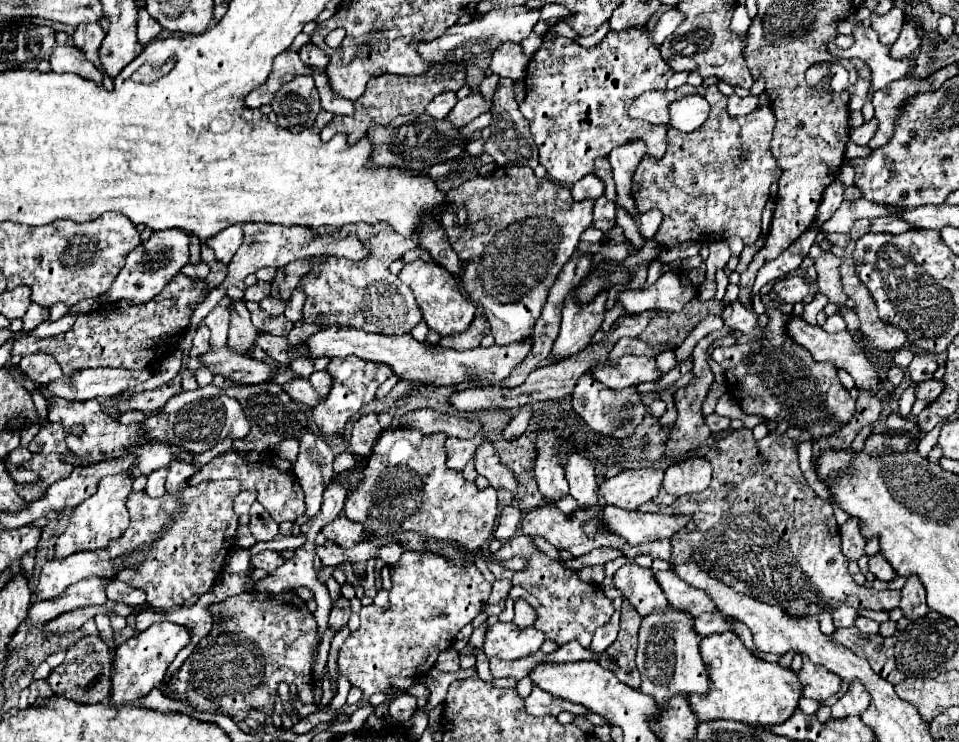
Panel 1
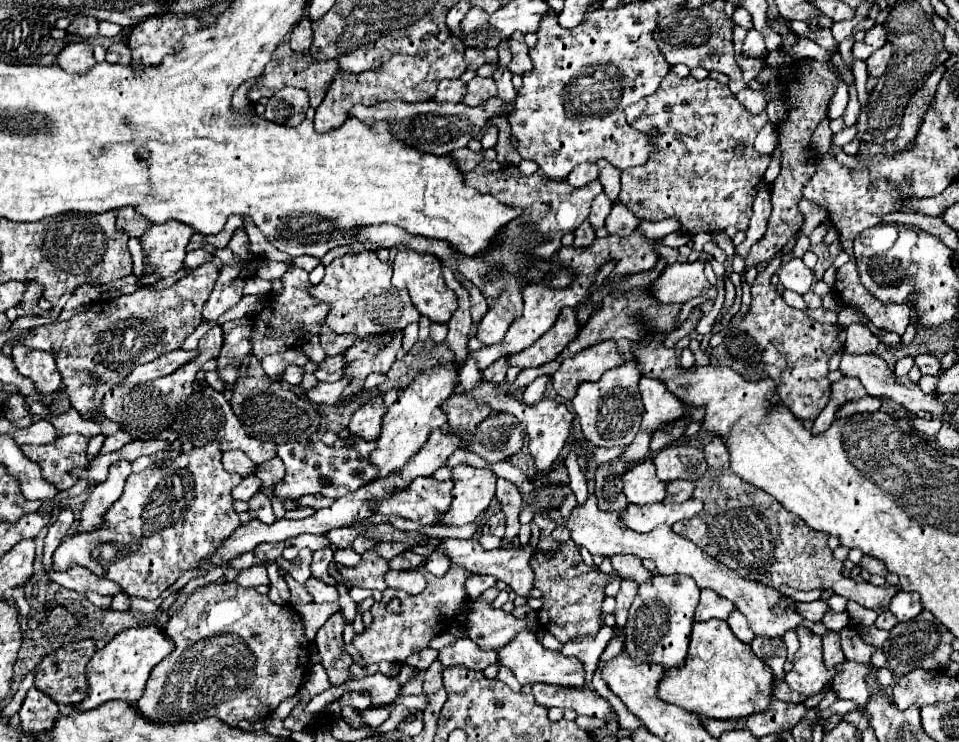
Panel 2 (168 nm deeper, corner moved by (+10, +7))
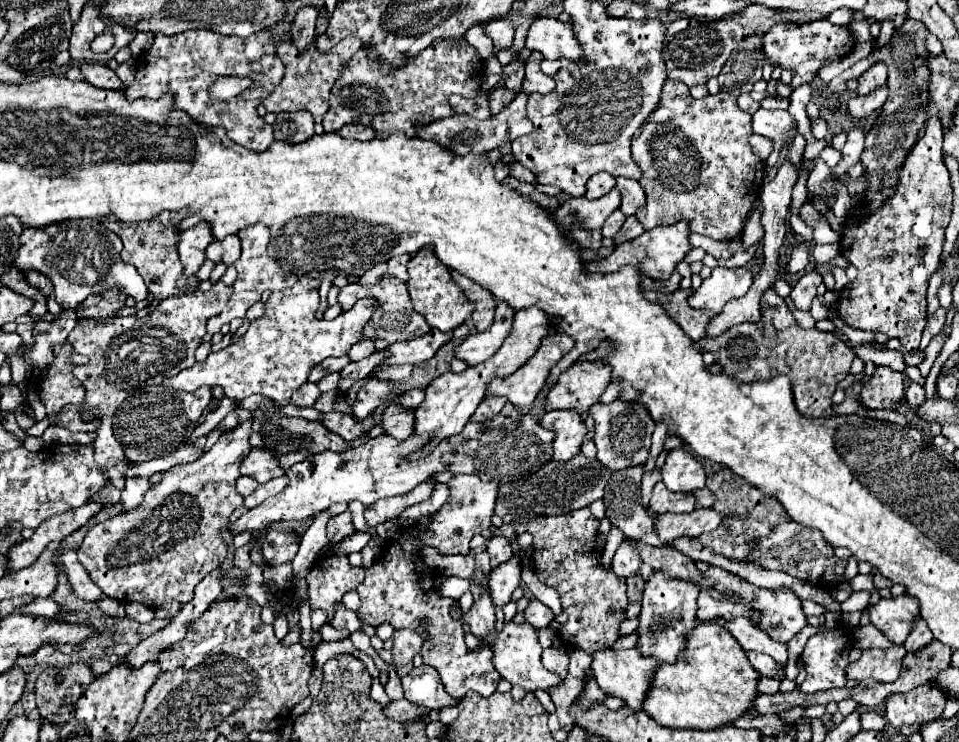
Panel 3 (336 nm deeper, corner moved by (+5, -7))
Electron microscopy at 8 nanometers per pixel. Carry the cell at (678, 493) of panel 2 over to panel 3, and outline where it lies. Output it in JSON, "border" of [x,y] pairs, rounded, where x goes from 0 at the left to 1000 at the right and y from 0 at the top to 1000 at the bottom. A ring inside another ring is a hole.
{"border":[[[729,659],[723,664],[725,667],[725,678],[727,678],[727,686],[729,683],[741,683],[746,678],[746,670],[739,659]]]}

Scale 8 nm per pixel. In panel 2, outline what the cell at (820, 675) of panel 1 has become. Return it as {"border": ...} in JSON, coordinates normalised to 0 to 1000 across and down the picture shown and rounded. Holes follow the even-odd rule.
{"border":[[[834,845],[830,848],[834,861],[834,875],[828,883],[828,899],[818,912],[822,926],[826,931],[838,934],[838,937],[851,937],[859,929],[861,920],[865,920],[872,910],[870,899],[859,896],[857,885],[857,858],[849,856],[845,848]]]}

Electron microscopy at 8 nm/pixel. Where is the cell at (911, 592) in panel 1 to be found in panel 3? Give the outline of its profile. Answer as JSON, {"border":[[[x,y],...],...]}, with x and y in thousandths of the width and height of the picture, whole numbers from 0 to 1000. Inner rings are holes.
{"border":[[[954,832],[952,842],[950,842],[950,853],[948,853],[948,858],[944,861],[942,869],[944,869],[946,877],[956,877],[956,872],[962,872],[971,861],[973,861],[973,856],[971,856],[967,840],[960,832]]]}

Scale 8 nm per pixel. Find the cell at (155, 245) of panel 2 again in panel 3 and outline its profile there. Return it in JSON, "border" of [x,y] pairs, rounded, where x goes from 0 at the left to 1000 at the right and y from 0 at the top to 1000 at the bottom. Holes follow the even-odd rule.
{"border":[[[210,301],[210,306],[201,306],[201,311],[191,311],[187,317],[185,338],[191,354],[191,371],[199,373],[208,365],[210,354],[214,352],[214,333],[222,325],[222,317],[218,317],[218,306]]]}

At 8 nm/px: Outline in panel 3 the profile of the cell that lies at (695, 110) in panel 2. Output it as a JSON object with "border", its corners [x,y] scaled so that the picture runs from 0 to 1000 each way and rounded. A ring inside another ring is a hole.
{"border":[[[696,106],[687,144],[660,182],[658,193],[660,214],[664,214],[664,222],[670,228],[666,247],[675,263],[675,271],[673,279],[662,287],[662,292],[670,301],[673,311],[687,303],[704,303],[708,298],[716,298],[721,314],[731,314],[746,325],[773,325],[779,290],[789,271],[789,257],[798,236],[796,217],[783,204],[783,179],[783,155],[771,147],[766,128],[752,123],[748,128],[723,133],[714,112]]]}

